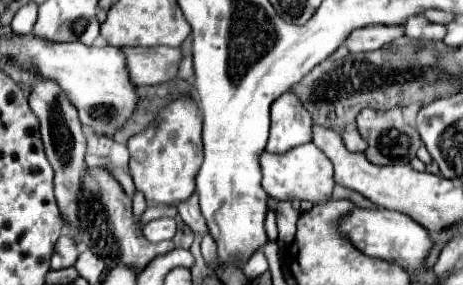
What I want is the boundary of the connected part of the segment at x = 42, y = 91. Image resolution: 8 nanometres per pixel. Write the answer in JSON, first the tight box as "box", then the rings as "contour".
{"box":[29,79,85,223],"contour":[[[35,79],[35,87],[29,95],[29,107],[37,115],[41,123],[41,141],[45,147],[45,155],[55,171],[55,199],[61,207],[61,213],[67,221],[79,223],[75,215],[75,199],[79,197],[79,179],[85,171],[85,135],[77,117],[75,107],[67,103],[67,97],[59,91],[57,83],[47,83],[43,79]]]}

